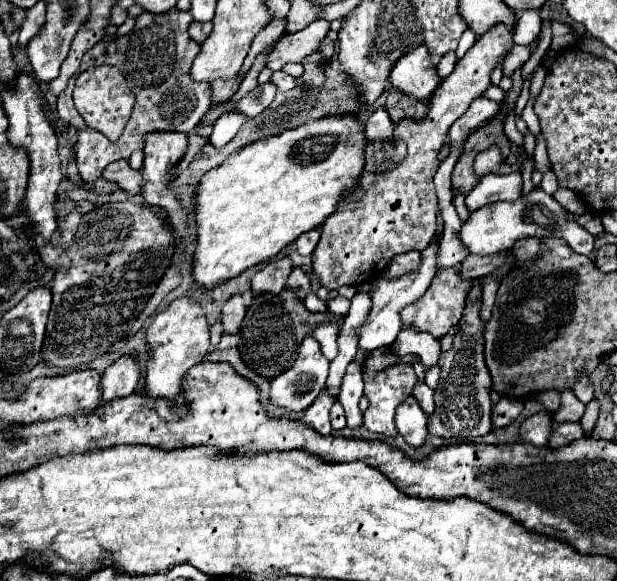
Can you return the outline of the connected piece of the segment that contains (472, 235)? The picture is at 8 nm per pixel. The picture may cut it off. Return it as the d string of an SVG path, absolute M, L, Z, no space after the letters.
M534 188L532 192L520 196L516 202L494 202L490 206L470 212L468 220L462 222L458 238L470 254L478 254L478 256L504 252L516 240L526 238L526 236L564 238L574 252L590 256L592 248L594 248L594 236L588 230L584 230L582 226L578 226L576 222L568 220L564 212L566 210L550 194L546 194L542 188Z

